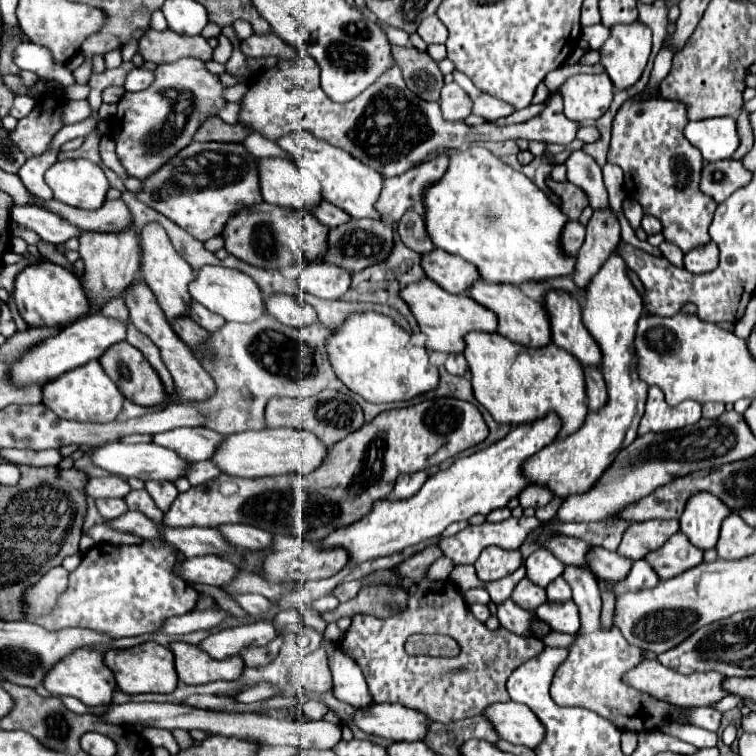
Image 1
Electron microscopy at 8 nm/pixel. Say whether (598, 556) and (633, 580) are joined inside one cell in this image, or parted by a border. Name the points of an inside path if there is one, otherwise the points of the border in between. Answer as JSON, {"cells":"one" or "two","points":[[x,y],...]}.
{"cells":"two","points":[[597,578],[622,580],[622,578],[625,578],[625,575],[627,575],[627,573],[630,571],[633,561]]}

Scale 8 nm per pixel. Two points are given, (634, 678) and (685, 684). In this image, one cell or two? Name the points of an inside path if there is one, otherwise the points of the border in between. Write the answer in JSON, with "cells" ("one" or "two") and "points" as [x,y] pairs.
{"cells":"one","points":[[680,689]]}

